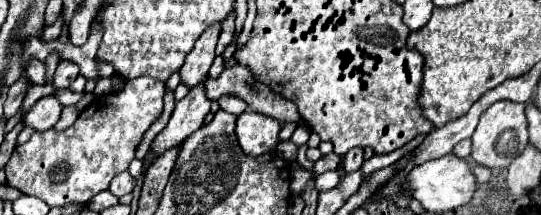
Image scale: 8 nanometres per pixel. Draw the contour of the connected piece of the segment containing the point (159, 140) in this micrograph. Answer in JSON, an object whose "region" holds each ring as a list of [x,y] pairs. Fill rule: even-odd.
{"region":[[[206,78],[200,86],[194,86],[192,90],[188,90],[188,94],[180,102],[176,102],[168,126],[152,142],[156,156],[184,142],[194,130],[200,128],[200,124],[204,124],[206,114],[211,111],[211,101],[206,98],[204,84],[206,84]]]}

